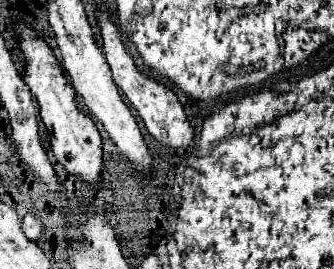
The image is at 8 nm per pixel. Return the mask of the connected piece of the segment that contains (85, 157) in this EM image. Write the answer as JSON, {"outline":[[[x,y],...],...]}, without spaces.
{"outline":[[[18,22],[16,24],[16,36],[20,40],[20,46],[26,56],[26,72],[24,72],[24,82],[36,96],[40,104],[40,116],[50,132],[50,144],[56,160],[76,178],[86,182],[90,188],[96,192],[102,186],[102,170],[104,170],[104,158],[102,158],[102,138],[96,128],[96,124],[84,116],[76,102],[74,102],[74,90],[72,84],[64,78],[52,50],[48,44],[38,38],[26,24]]]}

